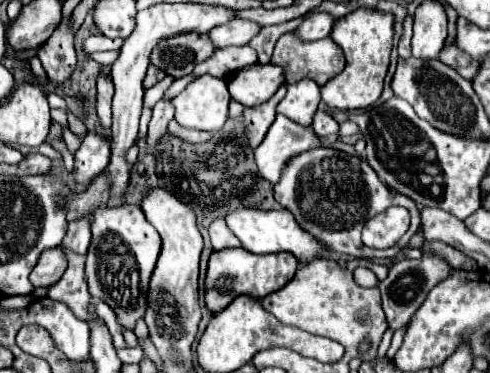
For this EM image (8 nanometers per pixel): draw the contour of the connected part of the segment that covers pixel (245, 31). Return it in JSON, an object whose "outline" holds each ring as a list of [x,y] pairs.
{"outline":[[[229,21],[229,25],[217,25],[207,35],[213,41],[215,49],[223,49],[229,45],[245,45],[249,43],[255,33],[259,31],[259,25],[255,23],[243,23],[243,21]]]}

